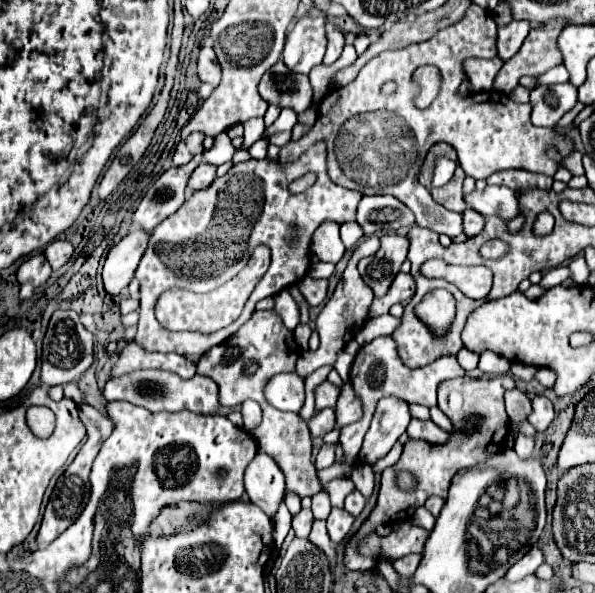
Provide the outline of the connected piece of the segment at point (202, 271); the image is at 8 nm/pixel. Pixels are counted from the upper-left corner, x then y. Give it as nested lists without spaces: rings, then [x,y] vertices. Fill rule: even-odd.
[[[315,142],[311,148],[307,148],[307,152],[303,152],[297,160],[293,162],[279,162],[279,160],[247,160],[241,164],[235,164],[223,178],[215,178],[215,182],[205,188],[205,190],[197,190],[189,196],[189,200],[169,218],[165,218],[149,236],[149,246],[139,262],[139,268],[135,272],[135,278],[141,282],[141,306],[139,306],[139,324],[137,324],[137,336],[135,342],[149,350],[149,352],[175,352],[175,354],[183,354],[183,356],[201,356],[205,354],[209,348],[221,344],[223,340],[231,337],[243,322],[247,322],[251,318],[251,314],[255,312],[255,302],[267,296],[275,296],[279,294],[283,288],[297,284],[309,270],[309,246],[311,246],[311,236],[315,232],[315,228],[323,222],[323,220],[335,220],[339,224],[343,222],[351,222],[355,220],[355,210],[357,204],[361,200],[361,194],[357,190],[347,190],[337,186],[335,182],[331,182],[329,174],[327,174],[327,146],[325,142]],[[305,172],[315,172],[317,174],[317,182],[305,190],[303,194],[291,194],[287,190],[287,184],[293,182],[295,178],[301,178]],[[257,244],[267,244],[273,252],[273,260],[269,266],[269,272],[259,280],[259,284],[255,286],[253,294],[249,296],[249,302],[243,310],[243,314],[237,318],[237,322],[233,322],[231,326],[227,326],[222,330],[212,334],[198,334],[197,332],[170,332],[163,330],[163,326],[159,326],[153,308],[155,302],[159,298],[159,294],[163,290],[167,290],[169,286],[183,286],[187,290],[193,292],[209,292],[215,290],[217,286],[225,284],[225,280],[231,280],[249,260],[251,250]]]

